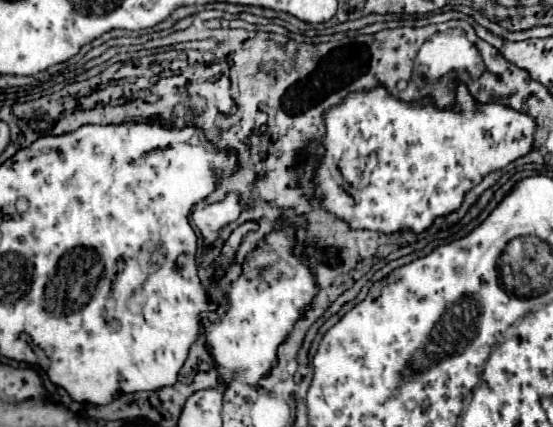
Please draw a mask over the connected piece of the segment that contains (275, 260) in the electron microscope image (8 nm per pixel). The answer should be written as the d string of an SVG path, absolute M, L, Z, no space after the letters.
M282 227L280 231L272 231L266 237L264 245L250 255L254 263L266 263L270 271L268 291L260 291L262 277L238 279L230 293L232 305L224 315L222 323L214 323L214 325L206 323L208 345L212 347L214 359L220 359L222 375L240 375L246 383L256 385L258 379L264 377L268 369L276 363L276 347L292 331L298 313L304 311L312 301L312 297L318 293L310 269L290 255L290 249L294 245L292 237L294 237L294 229L288 227Z

